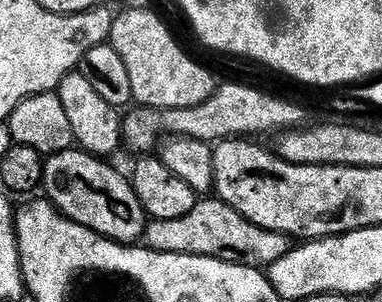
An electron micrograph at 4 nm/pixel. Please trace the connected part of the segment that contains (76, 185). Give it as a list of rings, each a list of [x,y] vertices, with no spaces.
[[[79,148],[51,155],[44,163],[42,190],[48,193],[47,201],[71,222],[82,224],[113,242],[132,244],[143,235],[146,215],[131,181],[108,165],[112,164]]]

